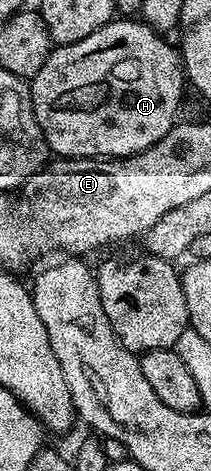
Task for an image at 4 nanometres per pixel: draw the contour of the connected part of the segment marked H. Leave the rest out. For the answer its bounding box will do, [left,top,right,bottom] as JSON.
[28,17,184,159]

